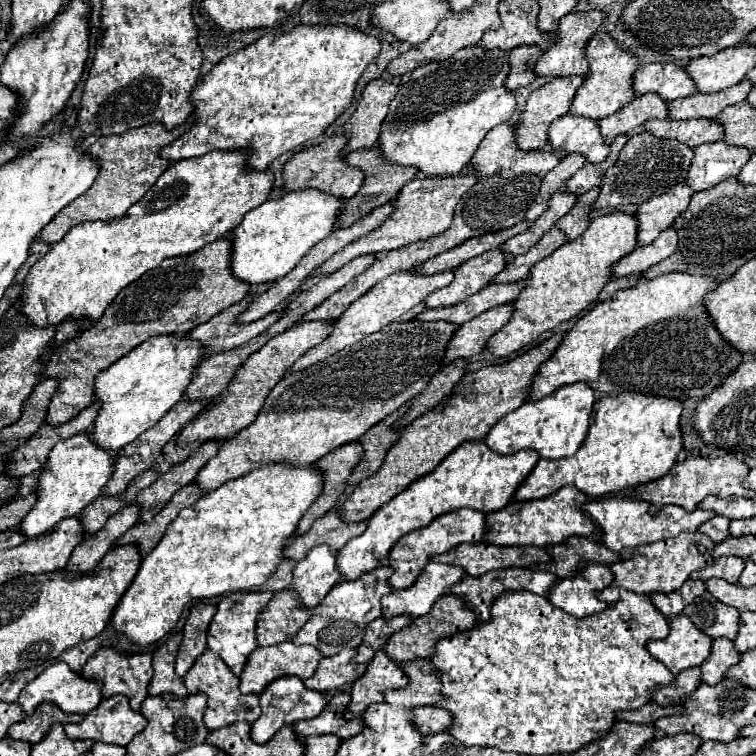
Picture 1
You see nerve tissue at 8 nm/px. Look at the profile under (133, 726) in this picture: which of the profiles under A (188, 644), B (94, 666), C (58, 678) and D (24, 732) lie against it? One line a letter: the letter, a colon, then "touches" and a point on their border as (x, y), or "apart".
A: apart
B: touches (126, 697)
C: touches (94, 708)
D: touches (75, 723)

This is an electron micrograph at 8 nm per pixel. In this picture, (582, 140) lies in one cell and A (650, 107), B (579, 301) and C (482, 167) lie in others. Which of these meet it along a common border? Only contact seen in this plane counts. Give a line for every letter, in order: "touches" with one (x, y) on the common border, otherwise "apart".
A: touches (600, 134)
B: apart
C: touches (554, 151)

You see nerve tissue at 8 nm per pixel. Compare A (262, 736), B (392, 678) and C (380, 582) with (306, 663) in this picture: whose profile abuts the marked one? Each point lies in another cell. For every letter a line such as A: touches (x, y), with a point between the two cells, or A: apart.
A: touches (281, 677)
B: apart
C: touches (310, 645)

